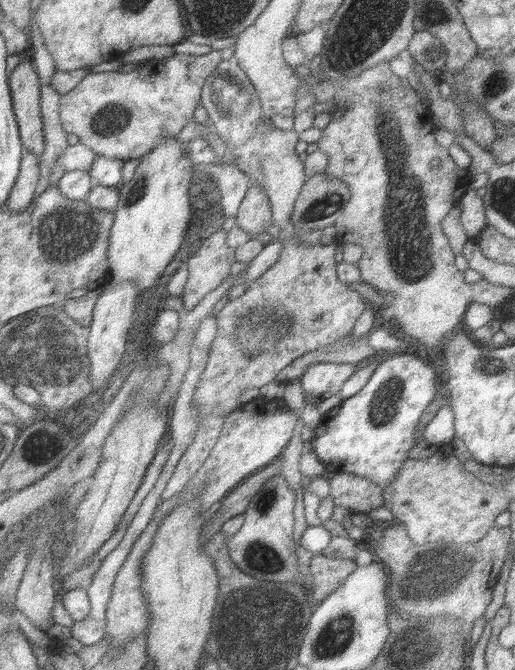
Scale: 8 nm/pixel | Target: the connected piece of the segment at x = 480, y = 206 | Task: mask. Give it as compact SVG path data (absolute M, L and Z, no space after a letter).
M471 188L461 200L461 208L463 208L461 220L463 220L467 236L471 236L473 240L479 240L483 230L489 228L487 212L485 212L485 198L479 196L479 190Z

